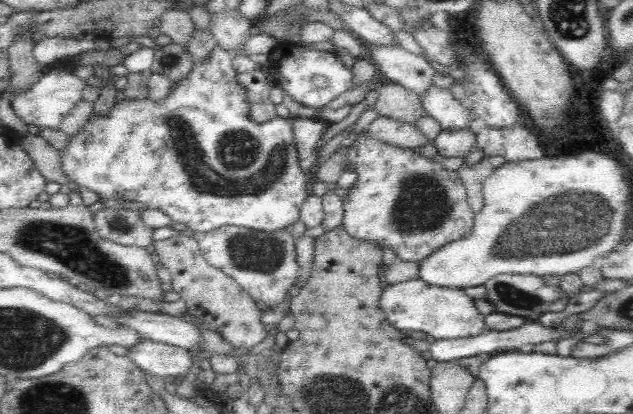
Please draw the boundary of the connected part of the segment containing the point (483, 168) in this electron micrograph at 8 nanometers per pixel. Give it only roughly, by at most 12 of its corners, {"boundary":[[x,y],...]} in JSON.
{"boundary":[[485,157],[456,172],[477,215],[484,206],[483,184],[493,174]]}

